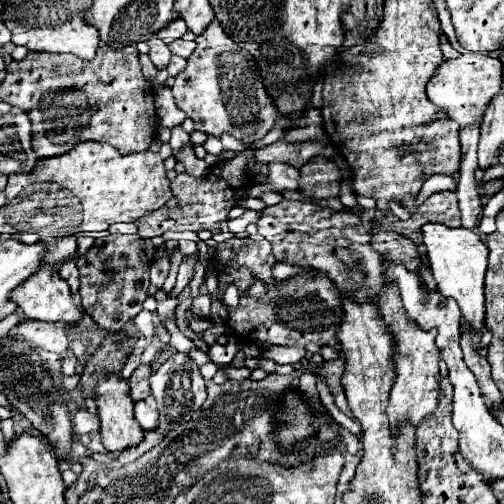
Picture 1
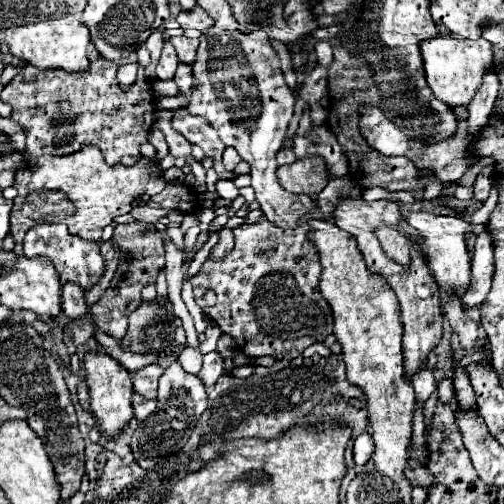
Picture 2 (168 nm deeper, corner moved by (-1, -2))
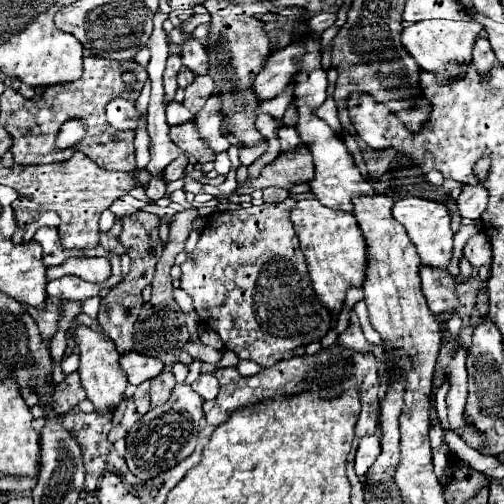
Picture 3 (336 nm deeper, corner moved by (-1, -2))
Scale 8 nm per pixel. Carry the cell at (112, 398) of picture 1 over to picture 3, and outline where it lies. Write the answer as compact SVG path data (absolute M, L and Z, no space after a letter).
M76 325L76 333L74 333L74 341L80 349L80 379L82 379L82 387L86 389L86 397L94 403L94 409L104 413L104 411L112 411L112 407L116 407L122 399L124 399L124 391L126 391L126 375L120 369L120 355L112 343L112 339L102 333L102 331L94 331L86 325Z

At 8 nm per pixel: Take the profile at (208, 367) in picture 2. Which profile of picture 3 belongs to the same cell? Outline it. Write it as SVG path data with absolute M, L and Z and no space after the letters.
M206 373L206 375L200 375L194 383L192 383L192 389L204 399L204 401L212 401L216 399L218 395L218 379L212 375L212 373Z

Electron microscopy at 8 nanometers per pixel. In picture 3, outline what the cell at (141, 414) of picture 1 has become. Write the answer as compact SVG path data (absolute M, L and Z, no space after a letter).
M144 381L144 383L140 383L136 387L136 393L132 397L140 415L144 415L150 409L150 395L148 395L148 391L150 391L150 381Z

